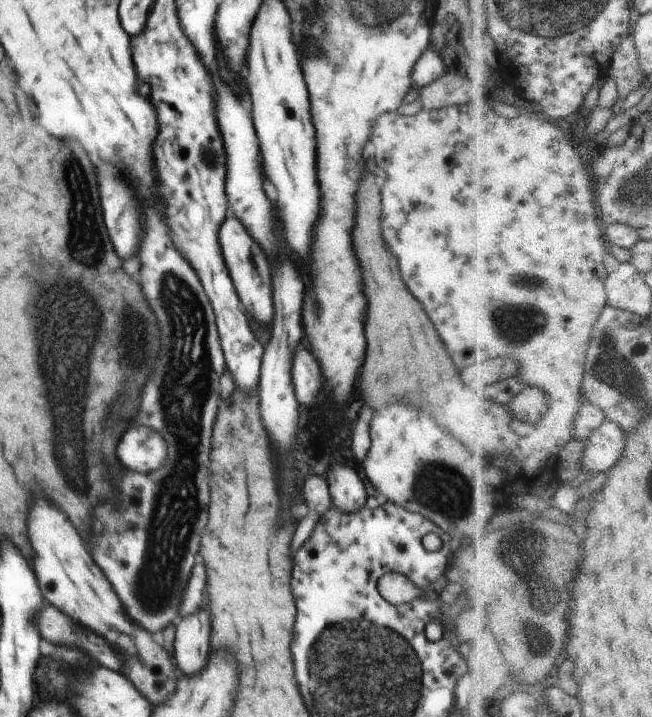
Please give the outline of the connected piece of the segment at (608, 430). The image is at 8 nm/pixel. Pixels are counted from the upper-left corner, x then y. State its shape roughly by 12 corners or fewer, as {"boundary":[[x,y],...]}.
{"boundary":[[607,419],[588,440],[583,473],[610,472],[626,452],[619,422]]}

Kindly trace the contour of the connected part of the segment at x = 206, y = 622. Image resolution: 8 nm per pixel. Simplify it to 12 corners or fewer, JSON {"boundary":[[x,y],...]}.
{"boundary":[[206,610],[175,628],[172,654],[186,676],[208,666]]}

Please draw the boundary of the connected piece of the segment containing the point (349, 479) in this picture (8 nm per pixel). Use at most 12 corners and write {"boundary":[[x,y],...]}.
{"boundary":[[354,468],[328,472],[332,504],[340,512],[364,508],[366,488]]}

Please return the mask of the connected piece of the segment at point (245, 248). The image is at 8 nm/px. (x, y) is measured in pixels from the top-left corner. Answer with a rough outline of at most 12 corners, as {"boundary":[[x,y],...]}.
{"boundary":[[234,216],[219,243],[242,306],[258,322],[274,314],[262,248]]}

